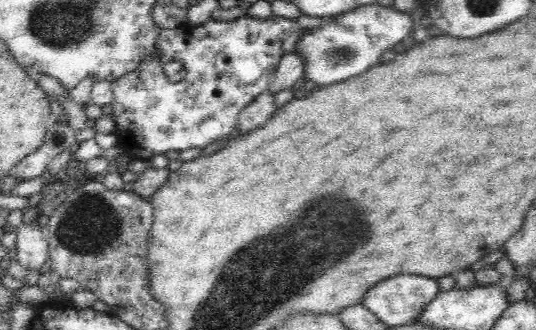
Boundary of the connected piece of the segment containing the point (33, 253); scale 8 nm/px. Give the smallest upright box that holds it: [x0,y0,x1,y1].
[16,224,49,271]

